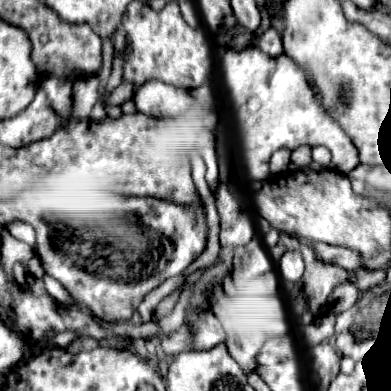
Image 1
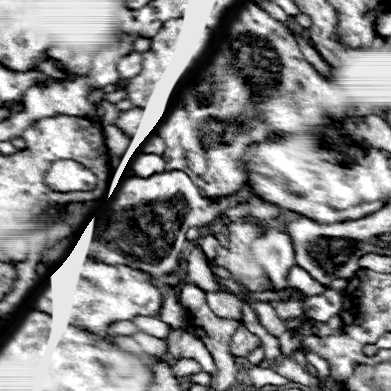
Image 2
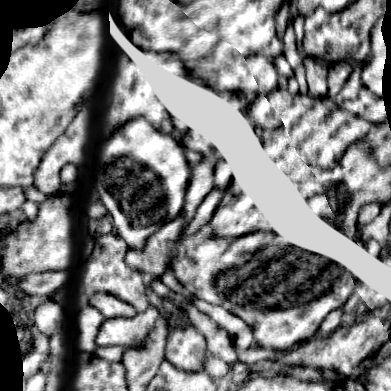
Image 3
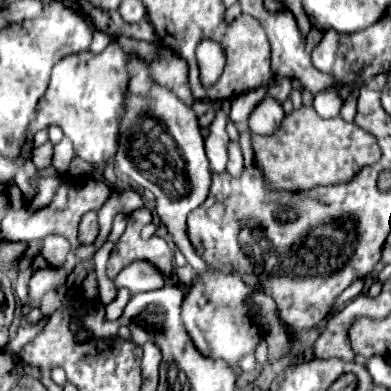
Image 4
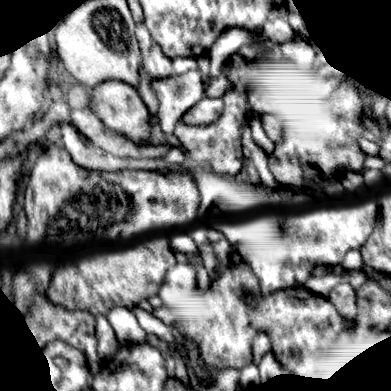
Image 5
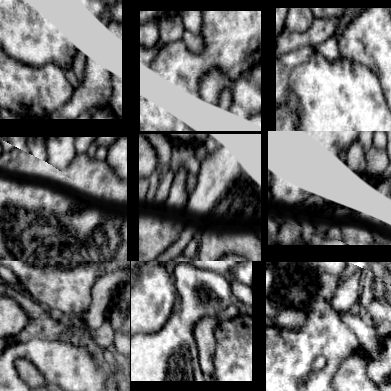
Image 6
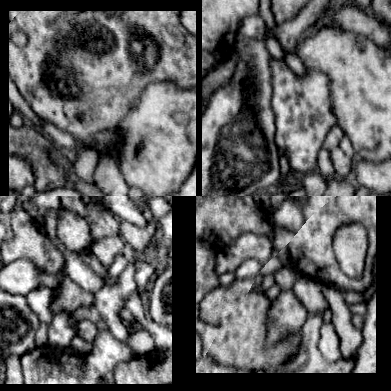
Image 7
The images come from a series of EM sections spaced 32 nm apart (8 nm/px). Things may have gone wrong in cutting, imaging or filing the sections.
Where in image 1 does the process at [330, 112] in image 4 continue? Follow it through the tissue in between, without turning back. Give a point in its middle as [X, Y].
[86, 90]

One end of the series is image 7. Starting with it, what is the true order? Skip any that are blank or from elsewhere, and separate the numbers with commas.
7, 2, 4, 6, 5, 3, 1

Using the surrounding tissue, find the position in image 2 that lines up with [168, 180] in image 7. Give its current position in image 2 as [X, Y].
[381, 192]

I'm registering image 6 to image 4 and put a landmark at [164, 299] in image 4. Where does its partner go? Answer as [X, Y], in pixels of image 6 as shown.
[190, 276]

